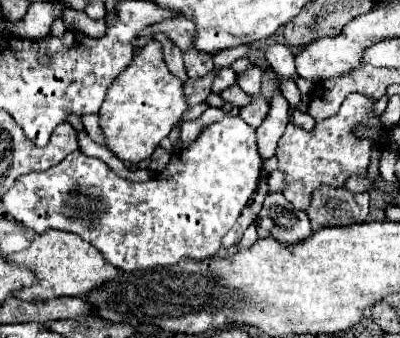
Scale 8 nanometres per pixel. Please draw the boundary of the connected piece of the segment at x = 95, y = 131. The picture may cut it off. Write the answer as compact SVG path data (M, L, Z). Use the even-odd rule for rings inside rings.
M97 114L84 115L81 116L81 120L90 138L92 138L92 140L94 140L101 146L107 147L104 134L98 124L98 115Z

